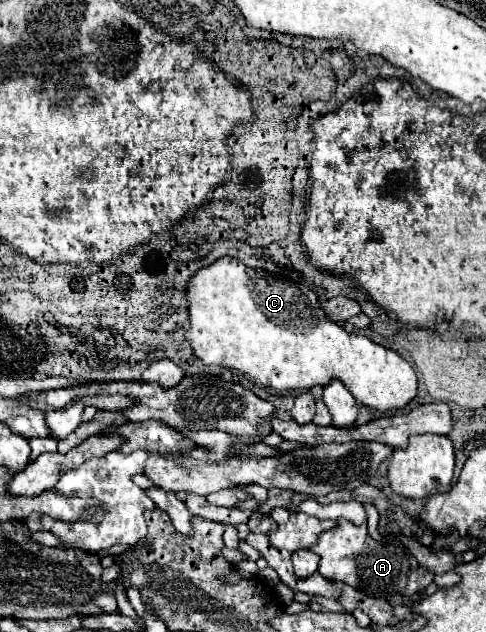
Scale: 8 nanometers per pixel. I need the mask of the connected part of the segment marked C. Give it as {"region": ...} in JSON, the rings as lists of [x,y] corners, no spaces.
{"region":[[[220,257],[190,277],[186,283],[186,301],[190,317],[186,341],[190,343],[192,353],[206,365],[238,369],[260,385],[268,385],[278,391],[308,391],[316,385],[328,385],[330,379],[340,379],[356,397],[356,401],[378,411],[402,409],[418,393],[416,373],[406,359],[364,335],[348,333],[342,325],[332,323],[324,315],[318,303],[318,295],[292,279],[274,275],[264,269],[250,269],[234,257]]]}

